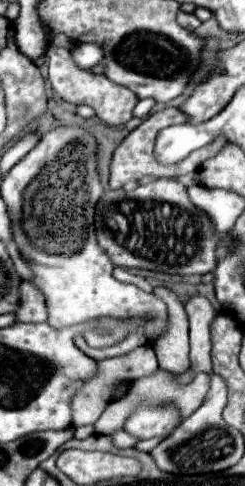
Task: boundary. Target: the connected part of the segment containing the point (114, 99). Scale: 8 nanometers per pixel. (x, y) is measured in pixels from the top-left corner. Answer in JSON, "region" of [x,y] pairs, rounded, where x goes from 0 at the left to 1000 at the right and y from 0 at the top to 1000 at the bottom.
{"region":[[[204,97],[188,105],[188,117],[196,117],[196,160],[212,171],[212,183],[261,208],[286,208],[302,216],[318,216],[318,212],[367,216],[392,228],[392,241],[416,245],[433,257],[498,257],[498,253],[522,249],[522,233],[539,233],[547,216],[563,212],[563,204],[547,200],[547,191],[531,191],[531,183],[441,167],[424,154],[392,154],[376,146],[302,138],[278,101]]]}

